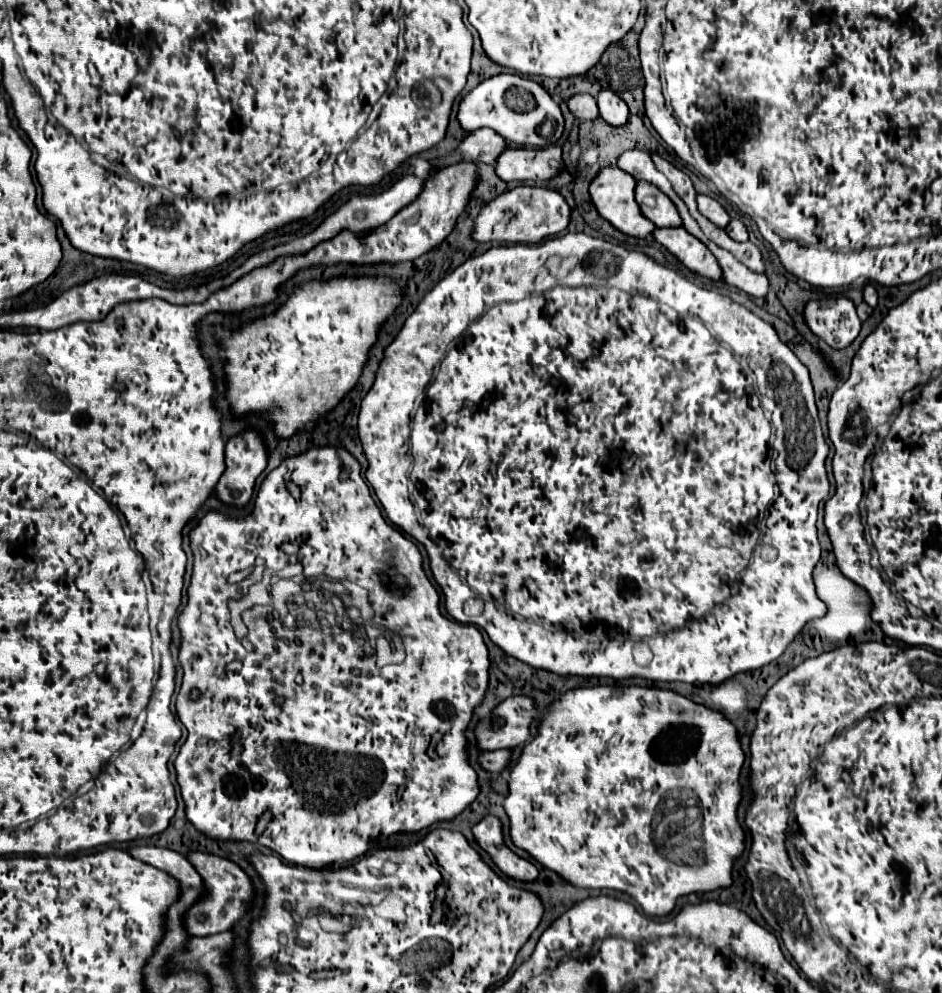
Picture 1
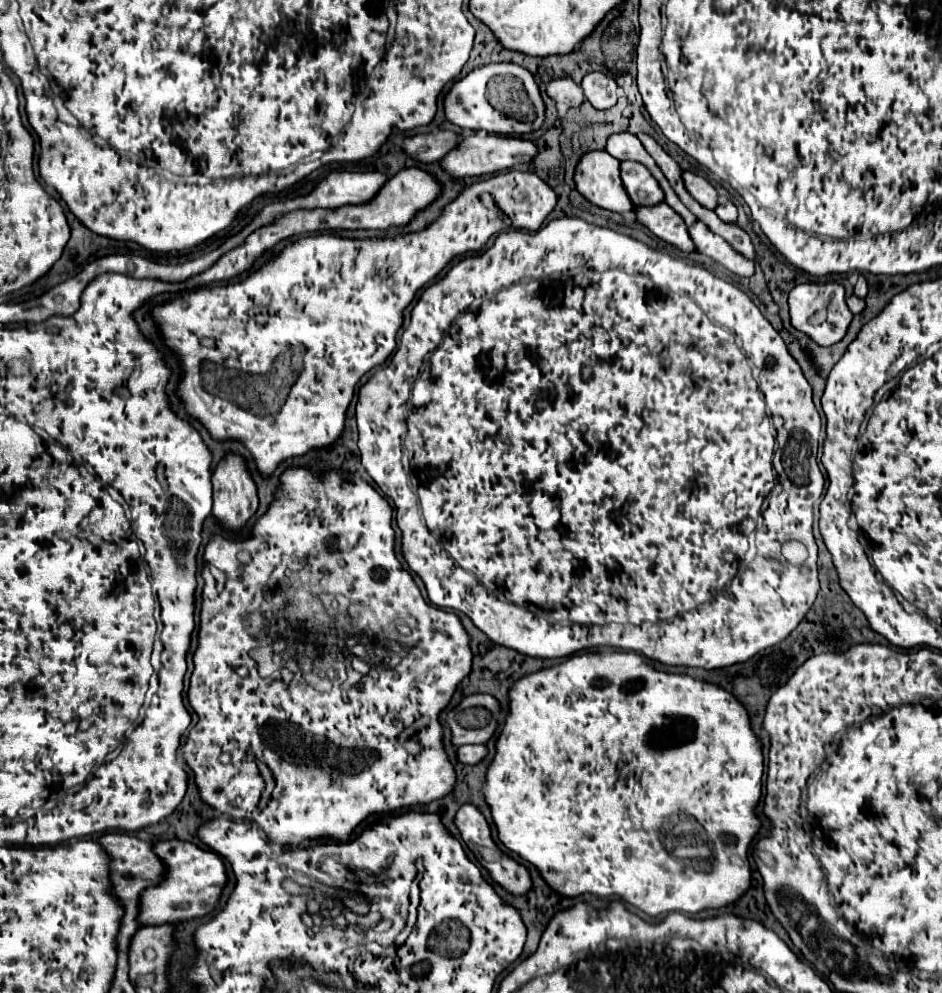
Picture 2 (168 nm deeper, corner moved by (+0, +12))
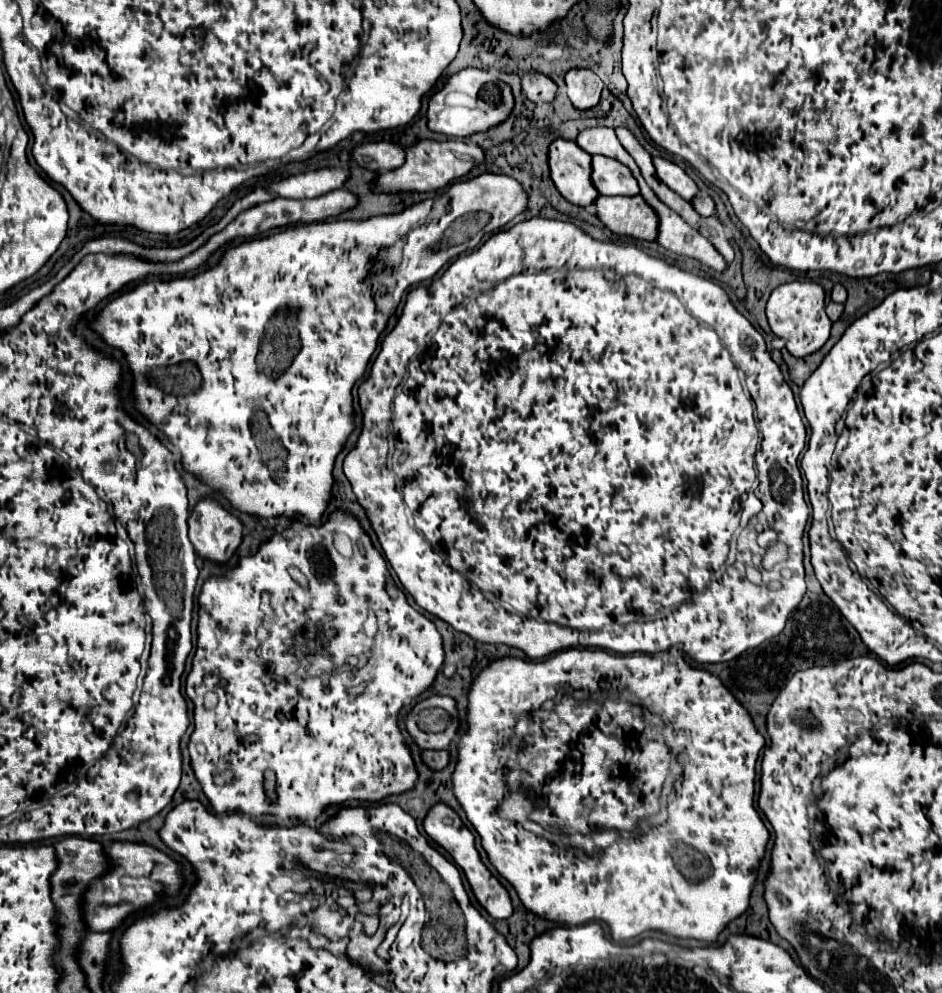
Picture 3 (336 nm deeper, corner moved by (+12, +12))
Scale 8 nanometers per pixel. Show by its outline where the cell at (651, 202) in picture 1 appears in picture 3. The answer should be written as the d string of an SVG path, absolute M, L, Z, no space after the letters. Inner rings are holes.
M591 157L591 181L599 195L637 195L639 185L631 171L611 157Z

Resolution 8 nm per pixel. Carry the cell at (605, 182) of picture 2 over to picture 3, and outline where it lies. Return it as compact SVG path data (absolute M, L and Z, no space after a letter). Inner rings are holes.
M555 139L549 145L549 171L557 191L573 205L585 207L597 199L591 183L591 155L575 141Z

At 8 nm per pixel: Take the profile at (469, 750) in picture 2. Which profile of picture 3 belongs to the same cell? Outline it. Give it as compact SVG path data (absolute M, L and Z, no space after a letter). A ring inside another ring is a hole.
M421 751L421 759L429 769L441 771L449 763L449 753L447 751Z

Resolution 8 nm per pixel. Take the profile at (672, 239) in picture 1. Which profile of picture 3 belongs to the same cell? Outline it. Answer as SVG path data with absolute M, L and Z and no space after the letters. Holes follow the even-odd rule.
M597 197L593 203L599 221L617 235L629 235L635 239L655 241L657 237L657 215L645 203L643 197Z

